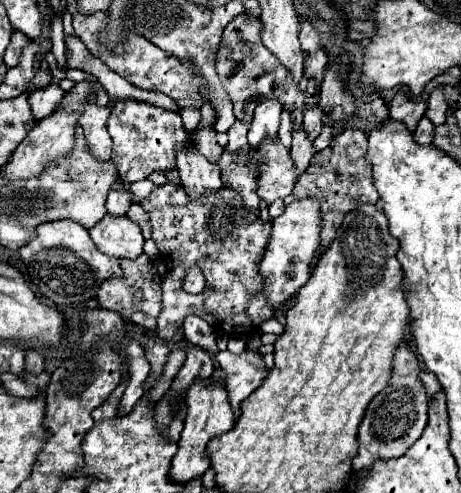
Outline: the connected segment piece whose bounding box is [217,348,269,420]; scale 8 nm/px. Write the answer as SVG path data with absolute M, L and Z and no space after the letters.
M245 348L245 352L241 354L219 352L217 362L221 370L227 374L225 384L227 384L229 402L237 420L241 416L241 402L263 384L269 370L265 368L263 356L251 348Z

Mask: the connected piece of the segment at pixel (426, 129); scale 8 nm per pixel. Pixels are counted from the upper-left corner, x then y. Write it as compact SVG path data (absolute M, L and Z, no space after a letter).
M421 118L417 130L413 132L413 140L417 140L417 144L423 144L423 146L429 146L431 140L433 140L433 124L429 118Z

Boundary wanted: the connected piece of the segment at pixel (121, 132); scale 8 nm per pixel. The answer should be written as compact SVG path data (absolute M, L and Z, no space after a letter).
M137 100L113 102L111 116L107 120L107 132L113 140L111 162L117 166L119 178L127 184L145 180L153 172L173 170L177 144L185 144L185 140L189 140L189 134L179 114Z

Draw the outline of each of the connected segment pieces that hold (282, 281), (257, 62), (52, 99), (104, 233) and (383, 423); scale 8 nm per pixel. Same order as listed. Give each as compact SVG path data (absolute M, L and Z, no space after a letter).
M315 198L295 200L285 208L285 212L279 218L273 218L269 244L259 264L259 272L263 278L263 292L267 296L267 304L273 310L279 310L283 304L287 304L297 294L297 290L309 280L313 256L319 248L319 234L321 234L321 212L319 202Z
M239 14L233 22L227 24L223 32L223 44L219 48L217 72L223 88L233 102L235 118L241 122L251 122L255 106L267 98L299 100L301 104L297 106L303 108L305 94L299 90L299 86L293 84L293 78L285 70L285 66L281 66L279 60L261 44L261 20L255 16Z
M49 84L43 90L30 94L29 105L35 120L43 120L45 116L49 116L49 112L53 112L53 108L57 108L57 104L61 102L64 94L65 92L58 84Z
M105 216L97 226L89 230L95 246L113 258L137 258L143 252L141 228L127 216L113 218Z
M399 342L393 356L393 372L391 372L389 384L369 402L365 416L357 428L359 452L351 460L353 472L361 472L361 470L365 472L377 460L403 456L411 448L411 444L423 434L427 426L429 398L425 394L423 382L419 380L419 372L421 372L421 364L415 352L409 348L407 342Z

